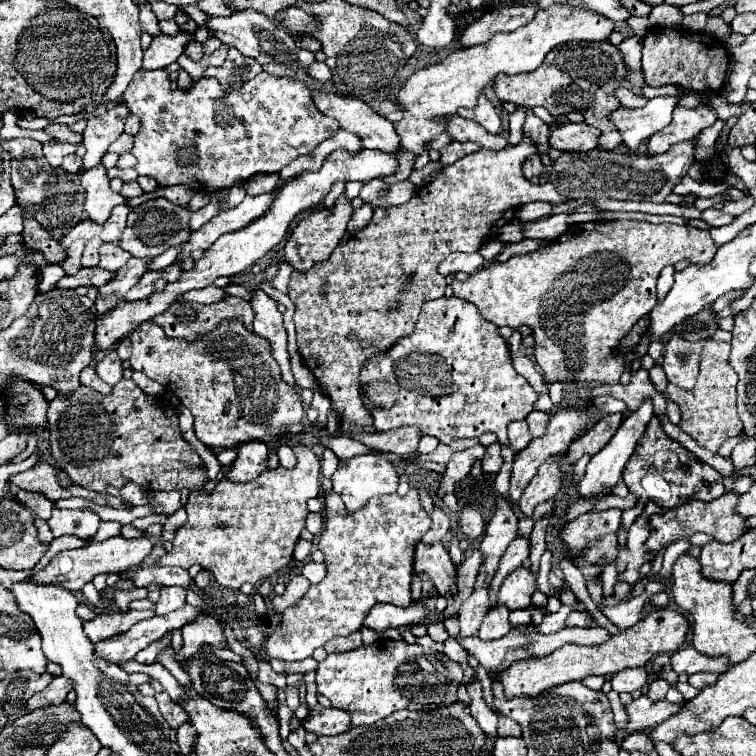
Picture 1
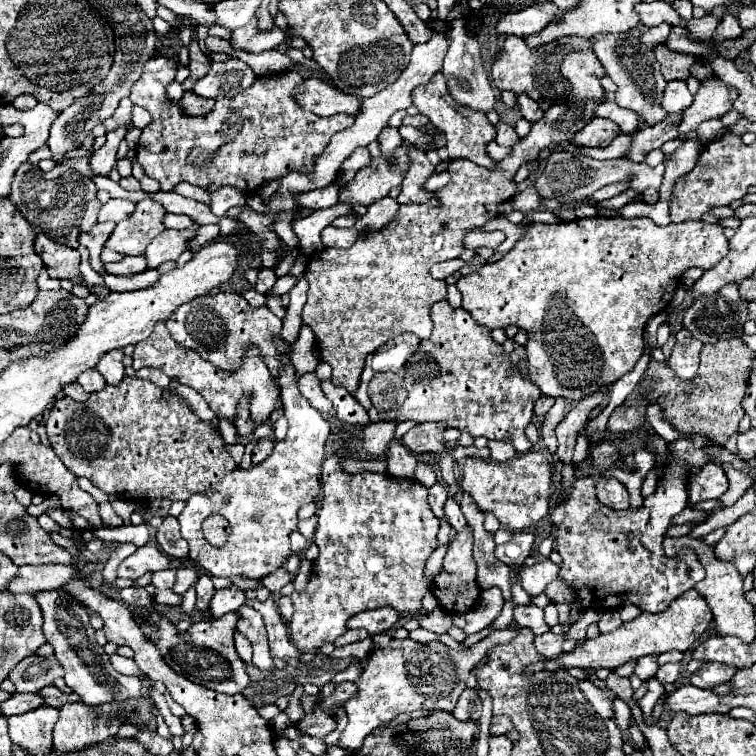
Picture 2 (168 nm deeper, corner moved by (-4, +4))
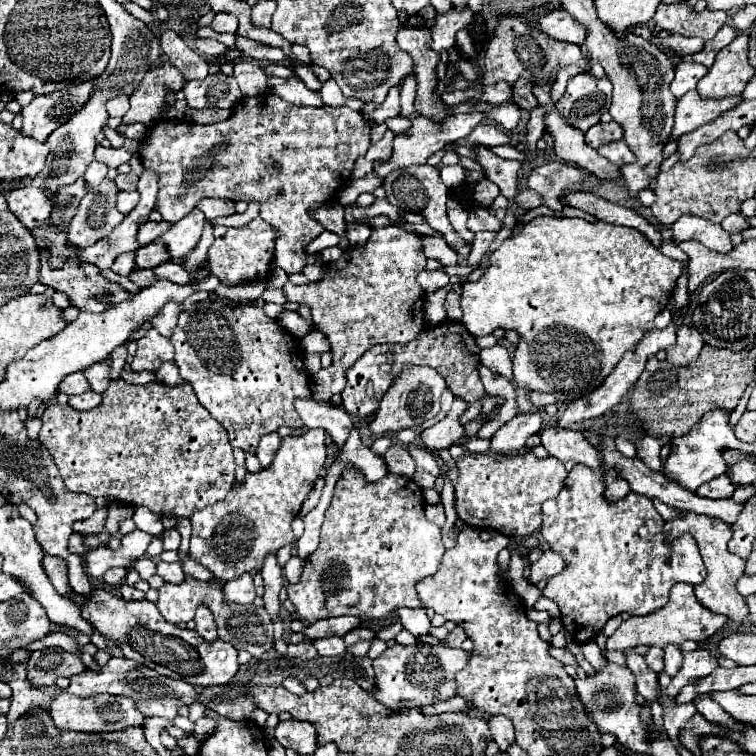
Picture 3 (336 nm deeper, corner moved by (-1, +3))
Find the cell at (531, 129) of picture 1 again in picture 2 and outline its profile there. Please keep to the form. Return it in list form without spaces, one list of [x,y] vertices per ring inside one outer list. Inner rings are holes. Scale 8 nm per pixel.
[[[519,96],[519,98],[517,98],[517,104],[519,104],[519,110],[521,110],[523,118],[529,120],[529,122],[537,122],[537,120],[543,116],[543,110],[539,108],[539,104],[537,104],[533,98]]]

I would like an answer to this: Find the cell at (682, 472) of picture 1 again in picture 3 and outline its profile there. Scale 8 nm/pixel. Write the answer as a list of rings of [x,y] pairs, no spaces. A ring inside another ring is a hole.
[[[720,475],[716,479],[710,479],[710,483],[704,483],[702,487],[698,487],[696,493],[710,499],[726,499],[726,497],[732,497],[734,489],[736,487],[732,485],[732,481],[726,475]]]

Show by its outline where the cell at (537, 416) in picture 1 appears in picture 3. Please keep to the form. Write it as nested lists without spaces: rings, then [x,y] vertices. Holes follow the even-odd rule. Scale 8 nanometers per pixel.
[[[530,393],[530,401],[532,401],[538,409],[544,409],[546,405],[556,403],[556,399],[554,399],[552,393]]]

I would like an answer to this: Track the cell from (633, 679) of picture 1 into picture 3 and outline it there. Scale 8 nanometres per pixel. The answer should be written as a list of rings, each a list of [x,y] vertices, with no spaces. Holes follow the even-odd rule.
[[[650,647],[650,651],[646,653],[646,665],[652,669],[652,671],[656,671],[656,673],[660,673],[662,669],[664,669],[664,663],[662,663],[662,651],[664,649],[658,649],[658,647]]]

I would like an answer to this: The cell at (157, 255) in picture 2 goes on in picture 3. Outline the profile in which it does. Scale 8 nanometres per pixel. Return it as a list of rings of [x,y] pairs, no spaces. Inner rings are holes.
[[[192,209],[186,217],[176,221],[166,233],[160,235],[160,241],[166,245],[172,259],[182,259],[190,251],[194,251],[202,235],[202,225],[204,225],[204,213]]]

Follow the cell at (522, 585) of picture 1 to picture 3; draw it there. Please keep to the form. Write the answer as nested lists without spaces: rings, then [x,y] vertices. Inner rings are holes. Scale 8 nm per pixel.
[[[546,549],[542,553],[542,557],[536,563],[530,565],[530,577],[528,577],[528,581],[536,585],[542,579],[550,579],[552,575],[558,575],[562,569],[564,569],[564,561],[560,559],[560,555],[556,555],[554,551]]]

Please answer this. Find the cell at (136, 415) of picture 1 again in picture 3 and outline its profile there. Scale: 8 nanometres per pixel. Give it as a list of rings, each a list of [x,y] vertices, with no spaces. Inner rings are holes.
[[[114,379],[102,393],[102,403],[90,411],[74,411],[70,405],[60,403],[48,405],[42,413],[38,441],[50,451],[70,491],[110,497],[132,507],[144,505],[158,515],[174,513],[178,517],[190,517],[196,509],[206,509],[224,499],[236,481],[236,463],[226,429],[198,403],[190,385],[130,385],[124,379]]]

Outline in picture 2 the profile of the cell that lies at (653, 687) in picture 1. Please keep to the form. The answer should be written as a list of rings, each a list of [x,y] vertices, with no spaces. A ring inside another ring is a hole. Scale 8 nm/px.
[[[663,664],[663,666],[659,668],[659,672],[657,672],[657,680],[659,680],[661,684],[675,682],[677,676],[679,676],[679,672],[681,672],[681,666],[679,666],[679,664]]]

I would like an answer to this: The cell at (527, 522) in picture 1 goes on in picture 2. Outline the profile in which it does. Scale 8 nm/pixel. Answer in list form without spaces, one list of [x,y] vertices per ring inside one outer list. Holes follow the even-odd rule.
[[[517,532],[511,536],[511,540],[507,544],[496,546],[495,557],[507,566],[521,568],[525,564],[527,556],[531,554],[533,542],[535,542],[535,536],[531,532]]]

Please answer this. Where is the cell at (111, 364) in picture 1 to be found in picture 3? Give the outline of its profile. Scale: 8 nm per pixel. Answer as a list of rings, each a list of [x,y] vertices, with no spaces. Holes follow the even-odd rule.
[[[102,361],[102,363],[96,363],[94,367],[88,367],[84,375],[96,393],[104,393],[110,383],[110,371],[112,371],[112,365],[108,361]]]

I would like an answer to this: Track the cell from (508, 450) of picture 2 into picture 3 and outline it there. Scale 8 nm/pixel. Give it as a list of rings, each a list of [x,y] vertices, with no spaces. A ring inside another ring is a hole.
[[[524,413],[516,415],[508,423],[504,423],[494,437],[490,439],[490,451],[492,453],[518,453],[526,447],[526,439],[534,433],[538,433],[542,427],[542,415],[540,413]]]

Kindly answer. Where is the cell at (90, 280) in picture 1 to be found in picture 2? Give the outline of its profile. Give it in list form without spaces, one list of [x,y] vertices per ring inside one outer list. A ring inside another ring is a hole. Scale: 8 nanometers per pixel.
[[[125,256],[121,262],[105,264],[105,268],[115,276],[133,276],[133,274],[145,272],[147,262],[145,262],[145,256]]]

